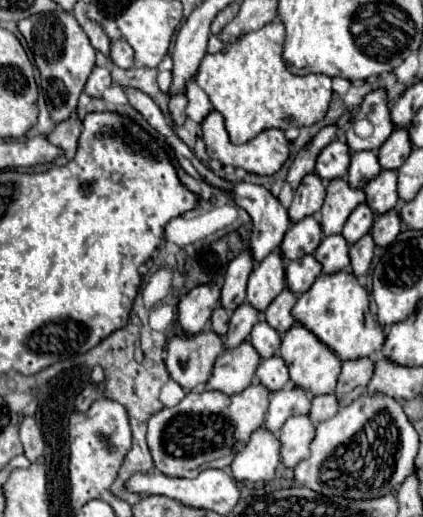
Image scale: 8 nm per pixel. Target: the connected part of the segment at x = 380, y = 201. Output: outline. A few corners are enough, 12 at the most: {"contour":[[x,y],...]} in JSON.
{"contour":[[382,170],[366,186],[366,202],[376,214],[398,202],[396,170]]}

